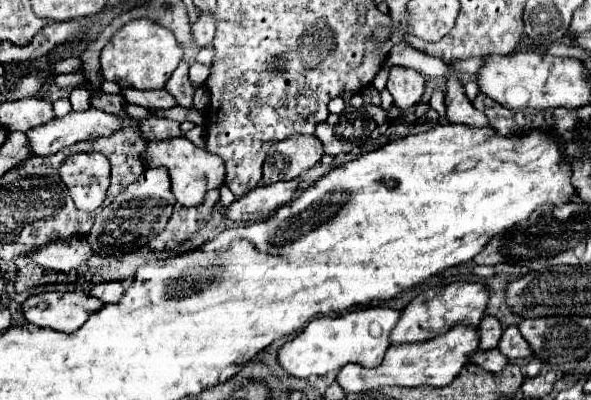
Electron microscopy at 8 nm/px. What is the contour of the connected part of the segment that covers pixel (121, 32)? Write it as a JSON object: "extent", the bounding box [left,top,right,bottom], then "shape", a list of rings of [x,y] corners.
{"extent":[100,19,182,89],"shape":[[[134,19],[120,27],[108,45],[102,49],[100,65],[106,81],[120,83],[122,87],[134,89],[164,89],[166,81],[174,73],[182,59],[182,49],[176,43],[172,31],[152,23],[148,19]]]}

